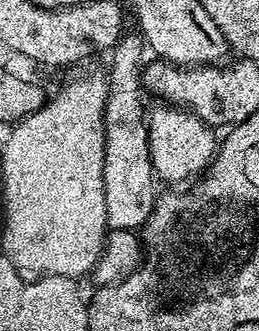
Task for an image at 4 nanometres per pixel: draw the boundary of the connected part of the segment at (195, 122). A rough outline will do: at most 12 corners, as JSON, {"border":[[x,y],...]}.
{"border":[[192,111],[147,115],[158,180],[181,185],[213,162],[219,139]]}

